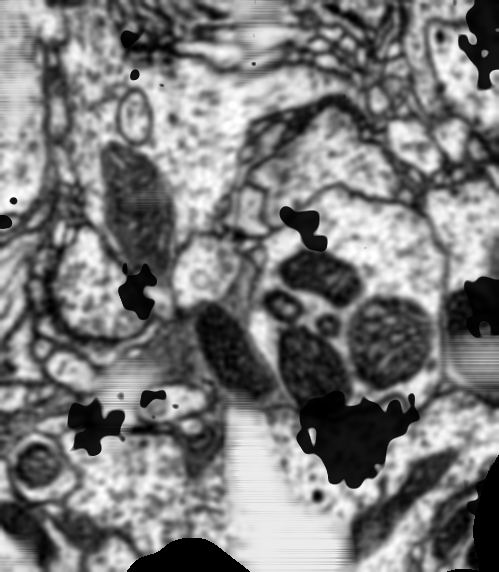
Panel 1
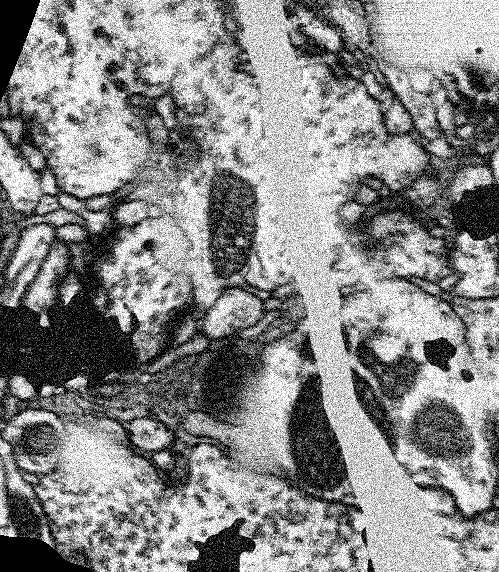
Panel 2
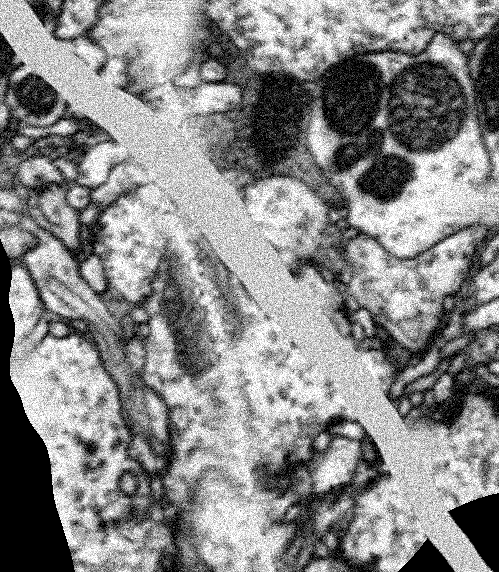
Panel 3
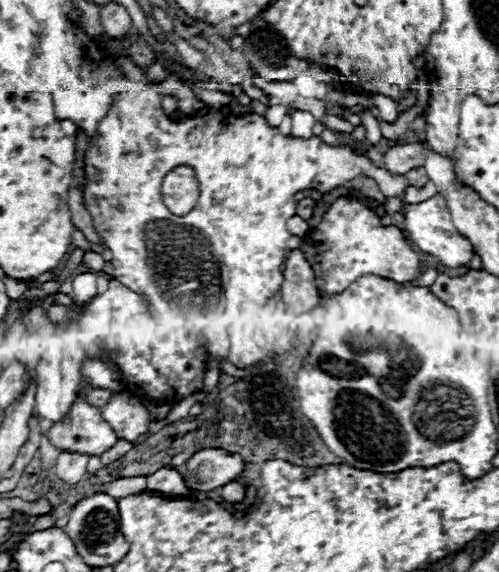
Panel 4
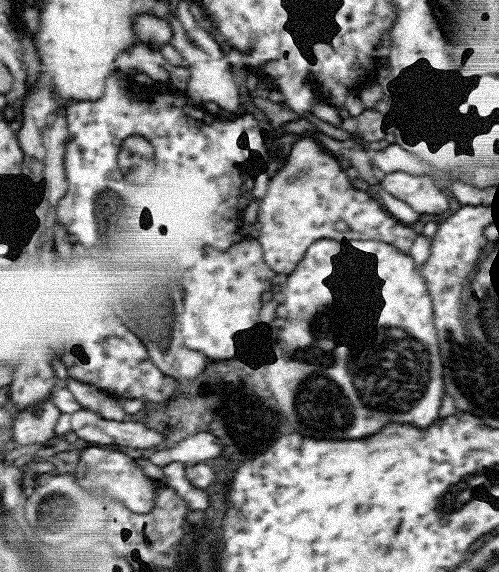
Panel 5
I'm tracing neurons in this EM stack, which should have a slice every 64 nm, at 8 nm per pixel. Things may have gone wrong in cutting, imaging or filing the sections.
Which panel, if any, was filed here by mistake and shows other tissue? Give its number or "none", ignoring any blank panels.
none

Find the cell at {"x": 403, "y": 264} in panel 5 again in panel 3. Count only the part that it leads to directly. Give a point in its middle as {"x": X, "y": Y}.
{"x": 400, "y": 137}

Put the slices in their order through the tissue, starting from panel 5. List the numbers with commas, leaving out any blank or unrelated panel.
5, 3, 1, 4, 2

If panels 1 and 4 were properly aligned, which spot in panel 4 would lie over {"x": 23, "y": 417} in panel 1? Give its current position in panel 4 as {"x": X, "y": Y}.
{"x": 89, "y": 481}

